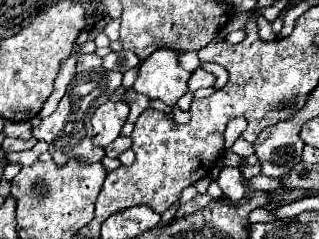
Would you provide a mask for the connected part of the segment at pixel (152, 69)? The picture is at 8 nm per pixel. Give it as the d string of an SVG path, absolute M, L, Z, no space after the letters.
M160 48L152 52L140 66L134 90L148 98L158 98L166 106L174 106L180 96L188 92L190 72L182 70L178 62L180 52L172 48Z

